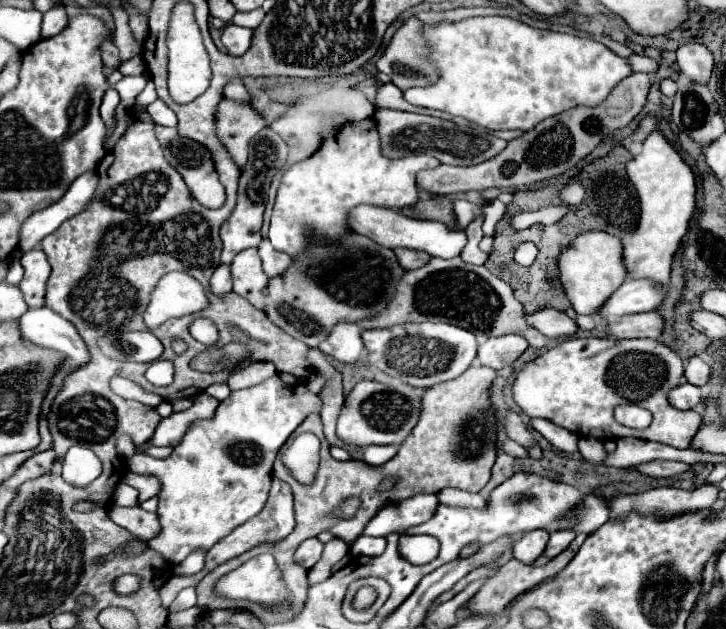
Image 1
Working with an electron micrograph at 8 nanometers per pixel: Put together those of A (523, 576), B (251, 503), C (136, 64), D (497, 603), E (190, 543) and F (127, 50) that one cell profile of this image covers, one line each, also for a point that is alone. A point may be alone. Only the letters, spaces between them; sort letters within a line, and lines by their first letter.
A D
B E
C
F

